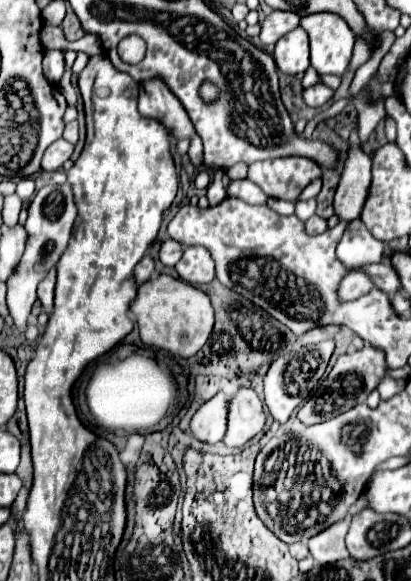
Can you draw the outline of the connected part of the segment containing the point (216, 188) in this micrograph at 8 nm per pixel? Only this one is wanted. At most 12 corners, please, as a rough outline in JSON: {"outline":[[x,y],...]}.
{"outline":[[220,174],[208,186],[210,206],[226,198]]}

